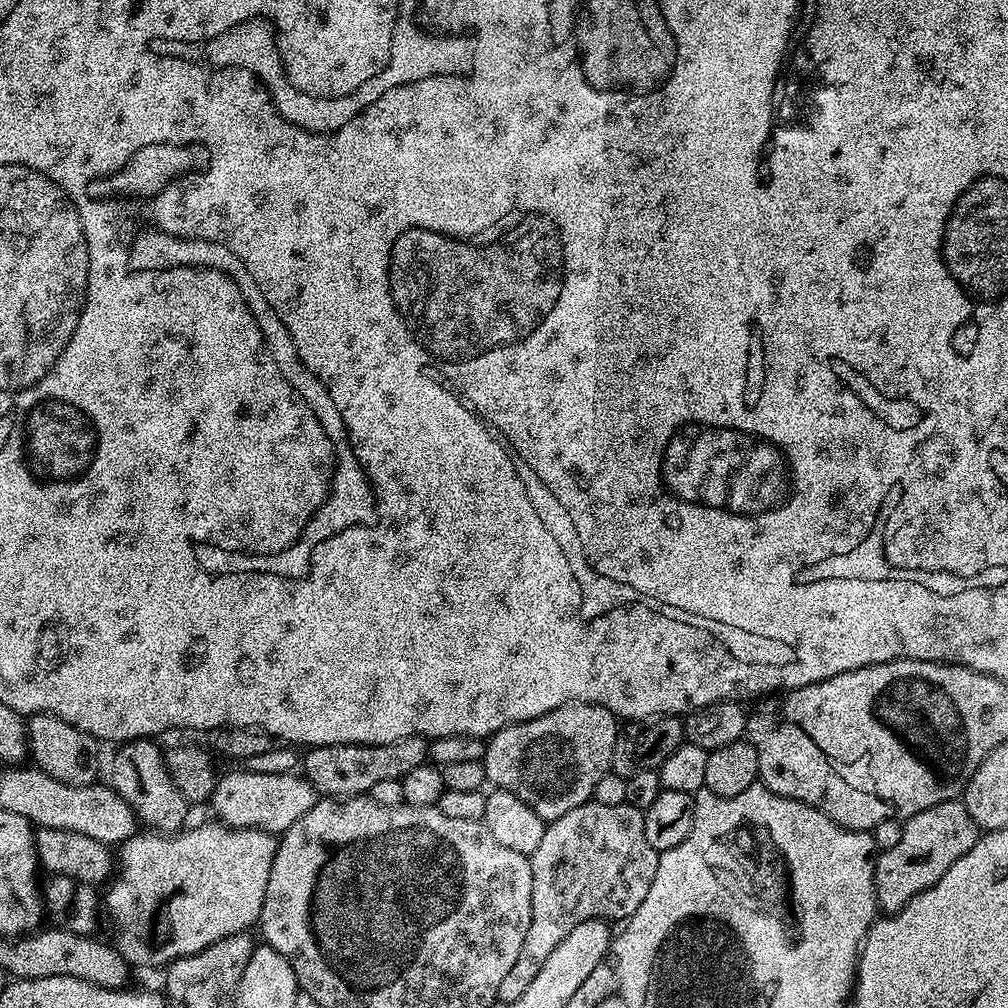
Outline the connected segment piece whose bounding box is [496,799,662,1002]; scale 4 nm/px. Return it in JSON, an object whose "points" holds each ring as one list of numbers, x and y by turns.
{"points":[[589,800,582,806,574,806,574,810,566,810,566,814,562,814,562,818,551,821,545,827,542,834,542,842,538,842,538,850,534,850,532,855,532,913,530,914,530,930,526,930,526,939,522,941,522,950,515,960,514,966,506,973,506,978,502,978,502,986,498,986,497,1001,507,1002,518,998,522,994,522,990,526,990,526,986,530,986,530,981,538,975,538,970,542,967,542,962,546,962,550,950,554,950,554,946,558,946,558,942,562,942,562,938,566,938,566,934,570,934,570,930,574,930,574,926,578,926,587,920,602,920,605,922,613,922,612,920,627,921,633,914,634,910,638,910,642,906,642,902,648,900,650,894,650,886,656,884,656,875,658,874,658,862,662,858,661,853,654,850,654,846,650,846,650,841,646,839,646,830,644,829,644,812,641,809,630,806,628,803,619,804,618,806,602,806,602,802,597,800]]}

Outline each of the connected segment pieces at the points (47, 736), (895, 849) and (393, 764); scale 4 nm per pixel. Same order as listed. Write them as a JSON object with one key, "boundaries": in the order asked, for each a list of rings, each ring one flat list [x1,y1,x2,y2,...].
{"boundaries":[[[38,712,27,717,28,750,30,760,41,772,50,774,50,778,58,778,58,782,66,782,74,786,86,786,97,783,100,772,101,741,96,737,78,730,78,726,70,726,62,718,49,712]],[[959,799,947,800,938,806,930,806,930,810,922,810,922,814,914,814,903,821,904,833,895,846,883,849,875,857,872,883,874,900,888,914,901,912,918,894,922,894,935,884,976,845,982,832,977,828,974,818,966,810]],[[407,736,385,744,327,744,317,748,309,747,302,756,302,775,305,780,311,782,312,787,321,797,363,796,371,793,377,782,382,782,386,778,400,780,406,774,410,774,410,770,414,770,414,766,429,763,428,745,429,741,423,736]]]}

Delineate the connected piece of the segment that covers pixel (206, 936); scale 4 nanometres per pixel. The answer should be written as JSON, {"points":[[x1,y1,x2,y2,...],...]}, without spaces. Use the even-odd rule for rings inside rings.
{"points":[[219,822,211,823,197,828,188,826,175,834,137,834,119,845,118,871,107,885,108,893,105,896,103,893,102,904,106,912,108,908,112,928,116,931,115,947,129,965,167,966,178,958,206,950,206,946,222,938,248,932,251,924,253,927,259,921,277,837,257,828,229,828]]}

